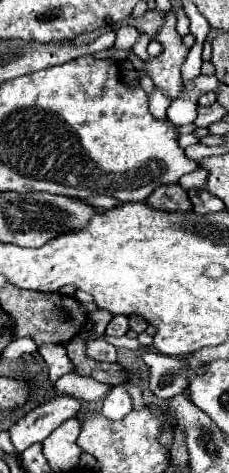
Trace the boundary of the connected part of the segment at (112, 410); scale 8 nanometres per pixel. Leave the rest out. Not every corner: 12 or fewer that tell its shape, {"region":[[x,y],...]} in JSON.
{"region":[[123,385],[107,393],[101,413],[111,421],[123,419],[133,409]]}

